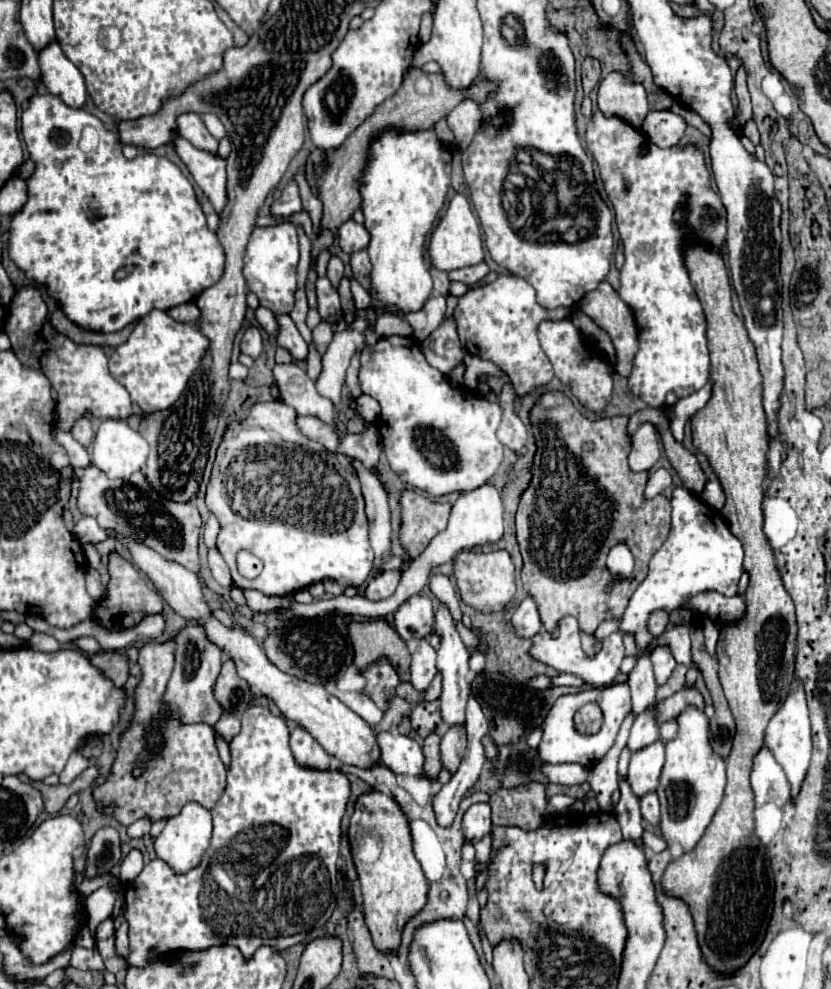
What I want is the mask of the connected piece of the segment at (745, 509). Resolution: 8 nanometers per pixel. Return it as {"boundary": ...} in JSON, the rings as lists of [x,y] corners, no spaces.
{"boundary":[[[698,241],[684,243],[682,255],[706,315],[710,379],[714,381],[710,401],[691,418],[692,440],[708,457],[722,483],[726,505],[720,513],[728,521],[728,529],[744,545],[744,571],[750,575],[750,583],[742,595],[746,603],[744,615],[722,625],[722,637],[716,647],[720,683],[736,721],[732,751],[726,757],[728,783],[724,799],[706,827],[702,841],[692,851],[668,863],[662,875],[662,887],[668,895],[688,903],[706,961],[718,971],[732,973],[754,955],[772,915],[774,875],[768,849],[754,833],[754,797],[748,775],[752,757],[764,745],[766,725],[792,685],[796,617],[794,603],[776,569],[774,553],[762,533],[762,481],[768,465],[768,433],[756,347],[742,319],[732,311],[732,287],[722,255]]]}

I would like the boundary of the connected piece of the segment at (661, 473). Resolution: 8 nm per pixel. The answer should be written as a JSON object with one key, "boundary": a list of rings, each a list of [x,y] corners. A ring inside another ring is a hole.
{"boundary":[[[656,469],[650,479],[648,479],[648,485],[644,489],[644,497],[646,499],[652,499],[656,495],[660,495],[664,489],[670,487],[670,473],[666,469]]]}

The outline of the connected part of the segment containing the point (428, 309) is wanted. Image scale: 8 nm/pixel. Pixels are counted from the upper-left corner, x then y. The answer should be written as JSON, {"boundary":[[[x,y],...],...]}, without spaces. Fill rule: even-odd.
{"boundary":[[[438,295],[438,297],[430,297],[420,311],[406,313],[404,319],[414,329],[412,337],[422,343],[440,325],[440,321],[444,319],[444,311],[446,311],[446,299]]]}

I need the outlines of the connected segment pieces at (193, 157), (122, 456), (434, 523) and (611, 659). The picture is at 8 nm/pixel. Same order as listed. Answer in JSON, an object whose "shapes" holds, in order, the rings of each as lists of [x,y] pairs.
{"shapes":[[[[180,135],[174,137],[172,147],[188,167],[196,185],[220,213],[226,205],[226,159],[222,159],[218,153],[206,153],[204,149],[190,145],[190,141]]],[[[106,419],[100,423],[92,443],[92,465],[102,469],[110,479],[126,479],[138,471],[148,459],[148,441],[122,419]]],[[[404,489],[400,495],[400,509],[402,527],[398,539],[408,557],[416,559],[428,547],[430,539],[446,529],[450,503],[432,501],[416,491]]],[[[562,617],[562,621],[558,621],[558,631],[554,631],[554,633],[540,631],[538,635],[532,637],[532,647],[530,647],[528,655],[534,661],[544,663],[548,667],[554,667],[560,673],[574,673],[590,685],[604,687],[604,685],[610,685],[614,681],[614,677],[618,675],[618,667],[624,659],[624,645],[622,645],[622,635],[616,631],[602,641],[602,651],[594,659],[590,659],[590,657],[584,655],[584,651],[580,647],[578,621],[574,617]]]]}

